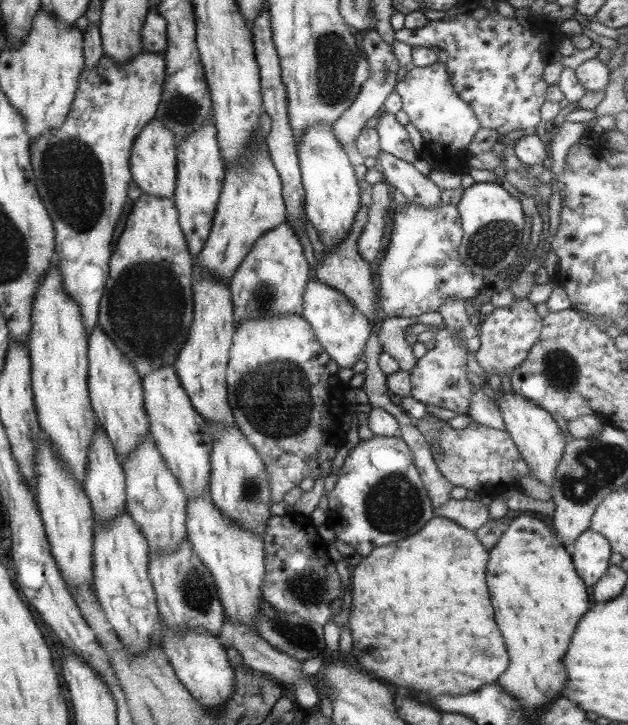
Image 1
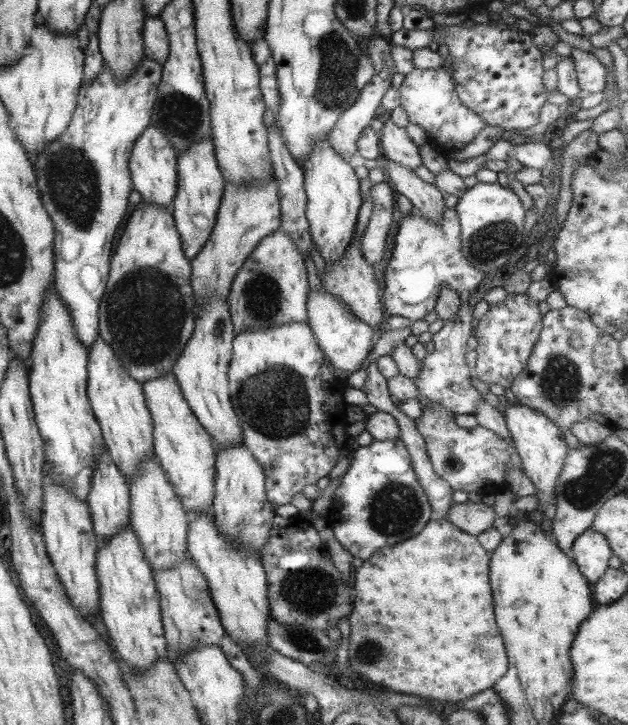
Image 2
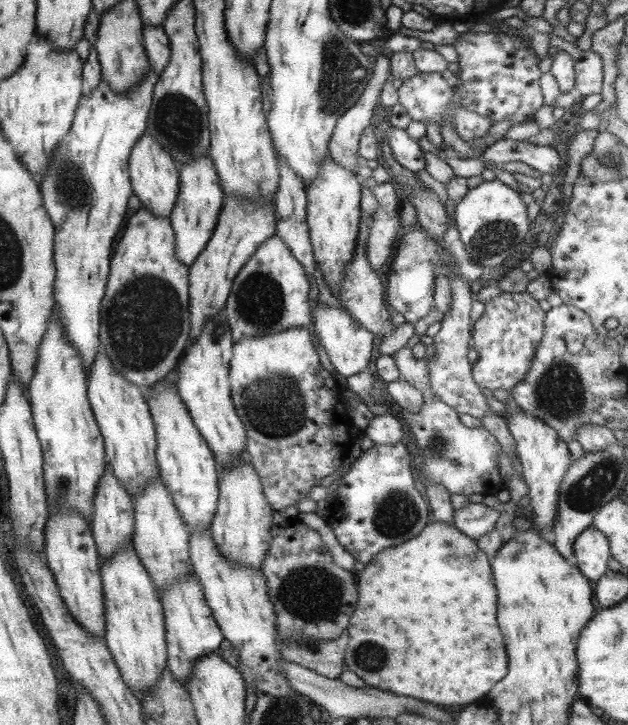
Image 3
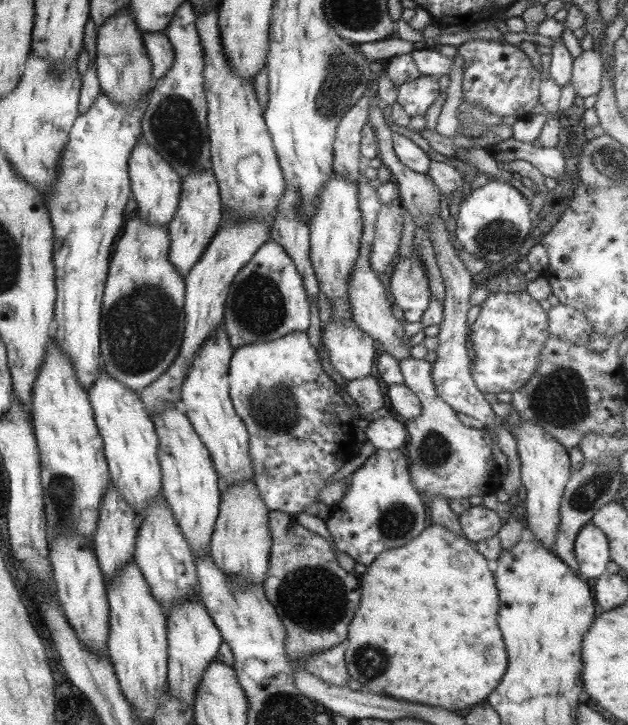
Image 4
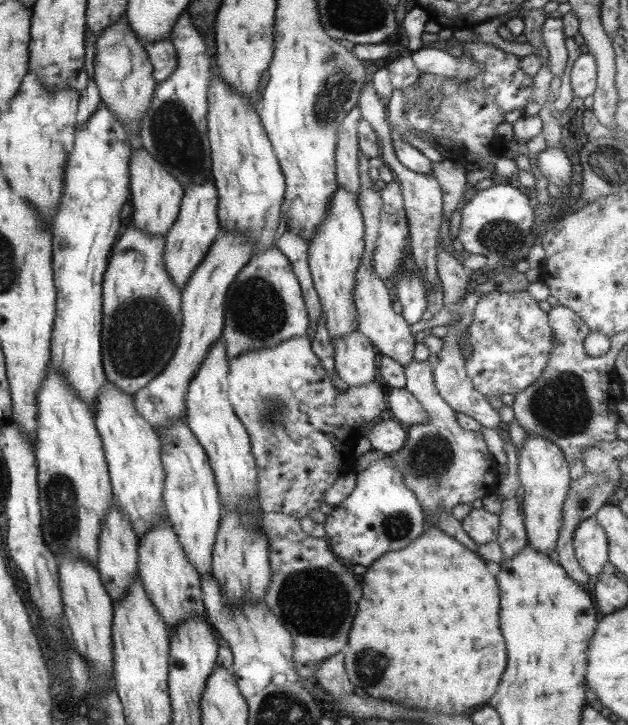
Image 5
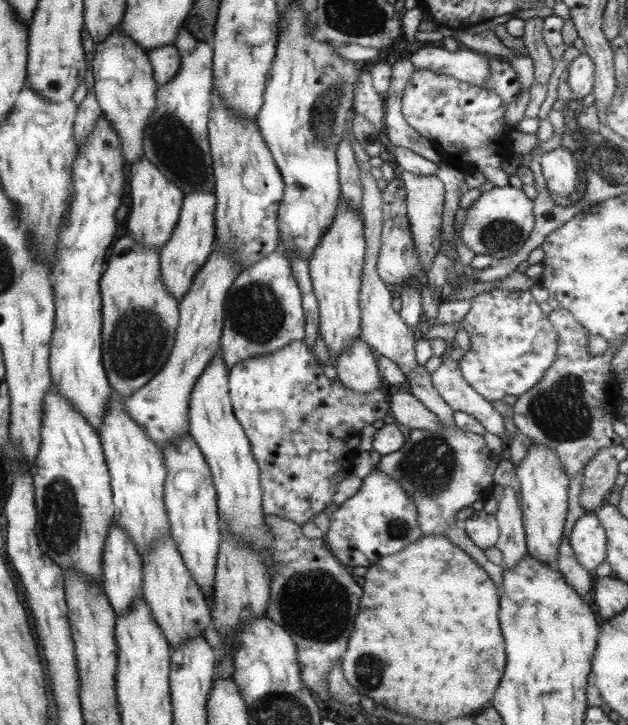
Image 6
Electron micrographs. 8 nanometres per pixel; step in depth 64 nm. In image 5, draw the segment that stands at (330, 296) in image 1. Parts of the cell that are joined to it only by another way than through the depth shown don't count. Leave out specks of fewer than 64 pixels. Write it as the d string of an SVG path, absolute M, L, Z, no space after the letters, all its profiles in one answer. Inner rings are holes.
M358 331L330 342L334 350L334 371L348 386L375 381L375 350Z

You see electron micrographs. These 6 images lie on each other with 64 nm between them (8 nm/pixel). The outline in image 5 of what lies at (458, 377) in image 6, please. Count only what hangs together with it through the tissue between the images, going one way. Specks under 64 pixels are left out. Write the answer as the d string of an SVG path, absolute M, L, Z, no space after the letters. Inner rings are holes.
M451 330L442 340L443 347L441 347L441 351L437 355L437 364L432 368L432 379L437 389L437 394L454 412L461 412L465 416L471 416L481 426L502 432L504 428L502 422L499 421L497 411L489 405L485 399L485 395L475 390L473 383L471 383L471 380L465 374L465 357L461 353L461 333L457 332L457 330Z

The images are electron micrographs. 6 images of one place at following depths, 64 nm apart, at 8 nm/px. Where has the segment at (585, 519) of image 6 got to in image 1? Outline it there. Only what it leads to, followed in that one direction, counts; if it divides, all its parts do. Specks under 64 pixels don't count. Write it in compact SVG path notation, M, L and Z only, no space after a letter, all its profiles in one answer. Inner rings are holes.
M589 528L574 540L573 566L588 589L605 574L611 552L608 540Z

